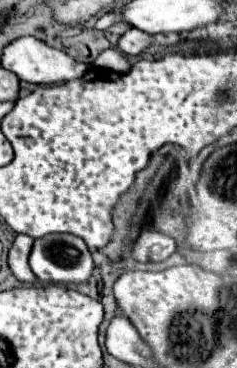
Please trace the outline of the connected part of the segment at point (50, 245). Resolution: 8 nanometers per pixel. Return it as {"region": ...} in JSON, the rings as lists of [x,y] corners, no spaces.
{"region":[[[56,233],[56,235],[46,235],[42,239],[34,241],[32,255],[30,255],[30,267],[34,275],[44,281],[44,283],[82,283],[88,281],[92,271],[94,271],[94,261],[92,255],[78,235],[72,233]]]}

